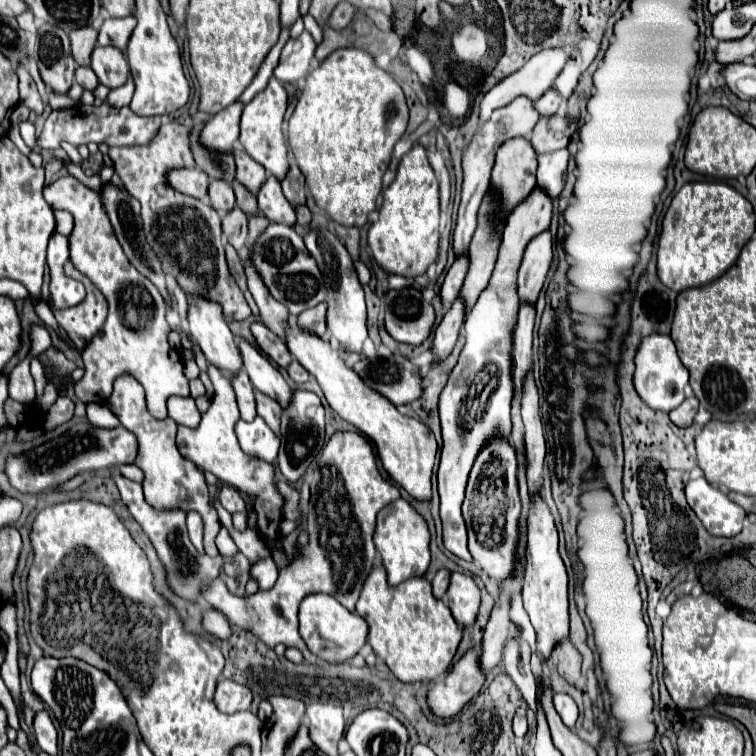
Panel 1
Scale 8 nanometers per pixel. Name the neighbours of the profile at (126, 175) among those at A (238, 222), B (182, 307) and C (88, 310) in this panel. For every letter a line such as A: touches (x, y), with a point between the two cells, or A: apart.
A: touches (221, 228)
B: touches (183, 291)
C: apart

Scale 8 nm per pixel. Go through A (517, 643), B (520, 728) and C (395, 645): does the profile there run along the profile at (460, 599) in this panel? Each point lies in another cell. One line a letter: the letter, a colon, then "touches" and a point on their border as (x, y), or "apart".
A: apart
B: apart
C: touches (451, 613)

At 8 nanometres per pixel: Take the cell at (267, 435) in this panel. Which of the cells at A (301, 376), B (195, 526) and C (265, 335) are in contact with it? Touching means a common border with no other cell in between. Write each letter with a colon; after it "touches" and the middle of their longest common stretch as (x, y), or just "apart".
A: apart
B: apart
C: apart

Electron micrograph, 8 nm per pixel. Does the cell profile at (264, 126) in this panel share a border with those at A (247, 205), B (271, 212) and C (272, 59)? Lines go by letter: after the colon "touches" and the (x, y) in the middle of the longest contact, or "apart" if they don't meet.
A: apart
B: touches (274, 177)
C: touches (261, 90)

